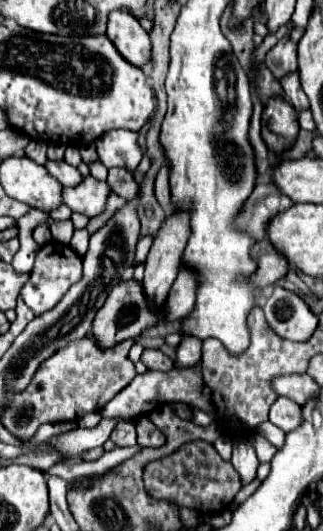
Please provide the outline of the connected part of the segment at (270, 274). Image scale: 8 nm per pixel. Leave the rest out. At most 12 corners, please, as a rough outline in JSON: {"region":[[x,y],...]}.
{"region":[[270,240],[254,246],[258,288],[276,284],[290,270]]}

